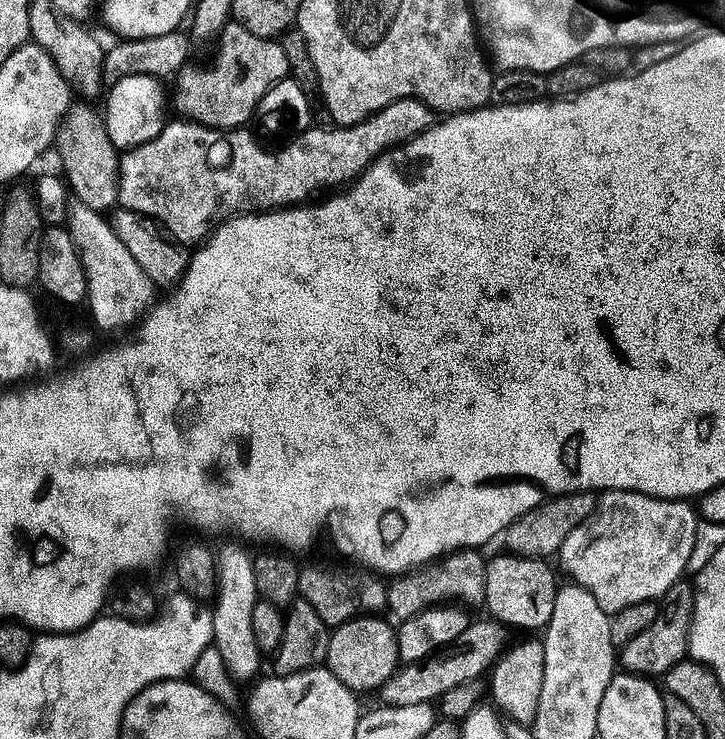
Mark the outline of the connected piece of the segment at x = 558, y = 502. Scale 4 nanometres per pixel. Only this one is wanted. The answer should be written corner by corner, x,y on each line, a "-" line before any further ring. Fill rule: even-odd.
568,492
565,496
542,502
534,510
522,514
509,526
506,533
507,551
514,556
531,560
551,561
559,557
562,546
575,531
580,531
590,523
598,513
600,496
591,492

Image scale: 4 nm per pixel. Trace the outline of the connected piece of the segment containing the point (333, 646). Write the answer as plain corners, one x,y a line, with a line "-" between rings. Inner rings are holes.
379,615
358,616
335,629
329,638
329,654
326,663
338,681
355,694
372,692
384,687
401,667
399,654
399,638
397,629
380,620

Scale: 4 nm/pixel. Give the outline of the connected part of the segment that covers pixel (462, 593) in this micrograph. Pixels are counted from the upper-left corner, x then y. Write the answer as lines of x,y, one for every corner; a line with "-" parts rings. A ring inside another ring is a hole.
462,548
434,565
397,577
391,581
388,591
389,613
393,613
403,622
410,620
426,610
441,607
447,604
459,604
470,608
470,600
485,598
486,596
486,570
488,563
474,548

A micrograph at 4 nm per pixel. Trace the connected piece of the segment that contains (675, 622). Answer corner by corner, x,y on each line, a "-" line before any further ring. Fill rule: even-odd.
681,582
664,596
659,605
657,620
622,649
622,668
625,673
645,678
663,678
674,666
689,659
688,639
692,633
696,589
691,583

